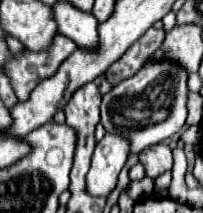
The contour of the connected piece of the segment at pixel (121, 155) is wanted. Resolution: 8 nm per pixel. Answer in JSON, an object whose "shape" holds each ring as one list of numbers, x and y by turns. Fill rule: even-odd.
{"shape":[[105,134,101,142,97,142,91,170,87,172,87,192,91,196,109,196,117,186,117,176,125,166,129,156,129,142,115,134]]}

